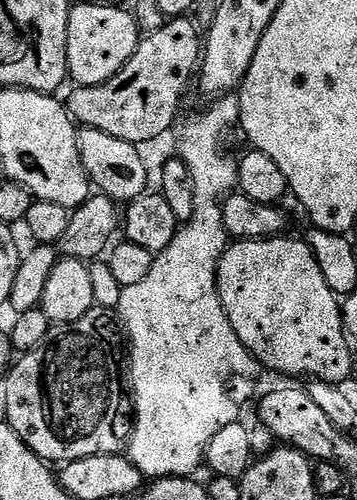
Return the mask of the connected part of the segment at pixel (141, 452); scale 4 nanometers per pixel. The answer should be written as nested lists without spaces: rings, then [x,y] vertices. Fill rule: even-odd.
[[[226,110],[220,111],[218,118],[214,114],[202,114],[191,126],[186,126],[179,132],[176,154],[184,164],[188,164],[188,172],[192,172],[192,188],[196,192],[196,212],[192,212],[192,220],[179,225],[178,235],[172,240],[172,244],[168,244],[168,248],[164,248],[164,252],[157,254],[152,264],[152,272],[148,272],[148,276],[144,276],[144,280],[140,280],[140,284],[128,284],[120,292],[120,304],[116,314],[124,327],[125,337],[128,339],[128,382],[132,387],[132,401],[136,415],[132,422],[128,457],[130,463],[150,480],[188,478],[197,475],[198,469],[200,471],[203,469],[206,449],[208,444],[212,444],[212,436],[216,436],[216,432],[220,432],[220,428],[228,428],[228,424],[237,422],[240,418],[238,402],[230,395],[230,381],[233,378],[244,377],[250,369],[255,369],[256,366],[254,357],[248,352],[248,348],[244,348],[244,344],[240,344],[240,336],[236,336],[236,332],[220,304],[220,296],[218,295],[218,265],[222,259],[222,253],[228,245],[228,235],[224,228],[221,205],[227,196],[235,193],[238,184],[238,163],[235,155],[232,156],[226,151],[226,138],[222,135],[222,129],[229,124],[230,118],[232,122],[231,111],[229,114]]]

